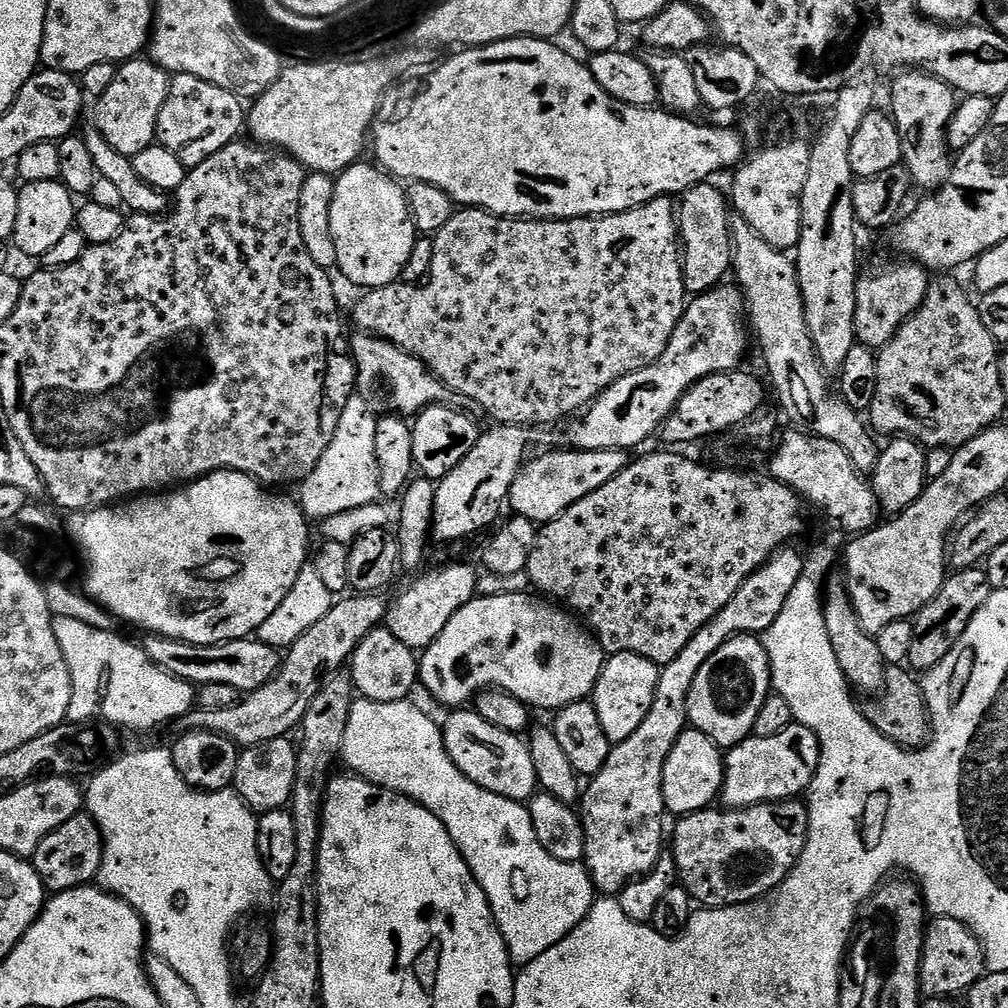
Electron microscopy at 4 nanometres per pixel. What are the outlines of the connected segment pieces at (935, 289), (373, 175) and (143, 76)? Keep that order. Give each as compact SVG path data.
M944 274L933 279L919 310L908 317L885 348L879 349L876 357L878 390L874 390L870 424L884 438L907 438L925 449L955 450L961 444L970 442L970 438L993 427L1004 412L1006 389L1000 381L1001 353L996 339L990 330L986 330L986 326L982 326L979 307L952 276L955 275Z
M364 163L352 164L335 177L336 189L330 202L336 268L360 290L397 283L418 238L405 189L379 167Z
M133 58L123 61L106 86L102 98L94 101L99 139L109 144L118 154L129 158L151 148L156 138L158 114L168 97L169 83L169 73L151 59Z

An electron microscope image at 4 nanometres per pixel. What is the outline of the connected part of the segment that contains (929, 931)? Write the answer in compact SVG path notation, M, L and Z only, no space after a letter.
M932 916L927 921L920 955L920 990L925 997L956 998L975 986L985 972L984 947L965 924L945 916Z

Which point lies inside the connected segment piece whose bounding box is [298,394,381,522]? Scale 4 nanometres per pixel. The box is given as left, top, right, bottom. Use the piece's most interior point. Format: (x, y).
(346, 477)

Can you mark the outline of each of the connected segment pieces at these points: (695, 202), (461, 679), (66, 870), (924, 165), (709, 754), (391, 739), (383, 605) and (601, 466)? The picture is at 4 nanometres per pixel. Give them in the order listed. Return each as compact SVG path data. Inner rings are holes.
M715 183L695 184L679 197L676 208L678 239L682 245L682 263L684 266L684 291L688 294L710 292L713 288L725 283L724 275L729 275L732 267L732 233L730 231L730 204L715 188Z
M504 592L501 596L480 594L469 604L463 604L454 618L446 622L446 630L442 630L442 634L438 634L438 638L431 646L423 649L419 657L418 680L422 688L424 684L425 690L438 703L445 704L448 710L463 709L467 700L468 703L475 701L477 692L485 690L509 692L532 710L559 710L568 704L589 699L596 689L606 659L604 649L579 619L535 595L532 596L527 596L524 592Z
M87 814L72 816L58 830L46 834L42 842L38 842L38 850L30 857L32 869L44 883L49 893L65 892L71 888L82 888L91 885L100 875L104 839L100 827Z
M919 70L901 71L896 78L892 84L890 115L902 138L903 167L917 189L938 189L948 181L954 163L948 146L948 124L958 107L957 93L938 77Z
M689 727L678 738L678 742L674 742L674 750L670 750L670 758L666 758L664 763L662 790L665 809L669 813L676 812L677 817L705 811L711 805L708 803L719 797L724 781L724 762L720 745L696 728Z
M353 699L350 716L344 724L344 741L340 751L342 764L359 779L377 784L385 792L405 796L440 819L454 846L458 846L462 858L470 866L474 878L482 886L513 965L528 964L538 958L538 954L546 954L550 946L562 942L562 938L566 938L570 930L582 923L596 903L598 893L592 886L588 870L583 863L558 862L558 858L542 850L542 842L538 842L530 814L521 801L507 800L498 794L482 790L470 782L470 778L463 776L446 750L441 725L435 724L418 705L412 703L411 699L398 702Z
M362 592L359 594L348 594L337 599L330 610L319 622L314 622L298 642L294 642L283 653L280 661L280 669L266 682L266 686L258 686L258 690L247 693L237 704L230 706L226 710L193 710L181 716L178 721L181 733L191 732L217 732L219 736L224 736L228 740L234 741L241 749L253 748L262 742L270 742L274 738L283 736L291 737L297 731L306 714L306 706L310 706L310 698L323 686L325 678L333 672L341 671L351 661L354 650L375 628L381 627L385 623L389 601L383 600L383 595L374 592Z
M603 448L602 450L544 450L533 455L521 468L520 473L508 491L507 507L517 516L532 521L537 526L549 524L558 514L565 512L574 502L586 498L586 494L594 494L610 478L619 474L627 464L630 456L622 448Z

